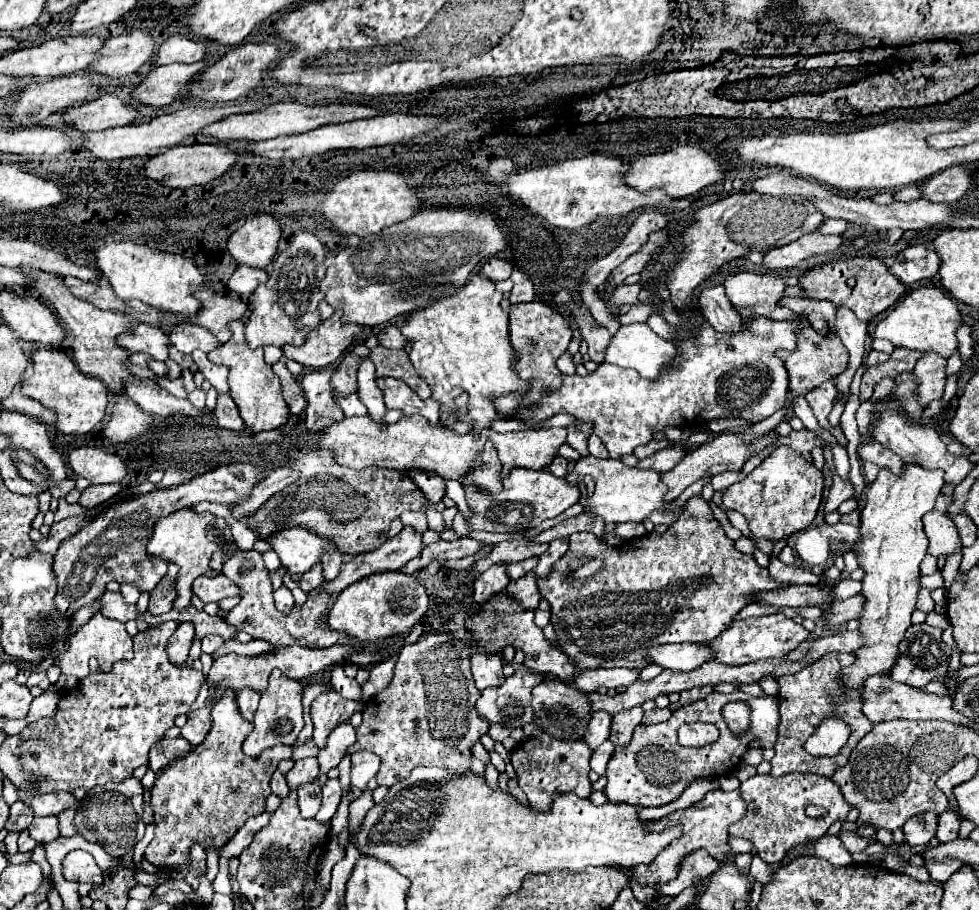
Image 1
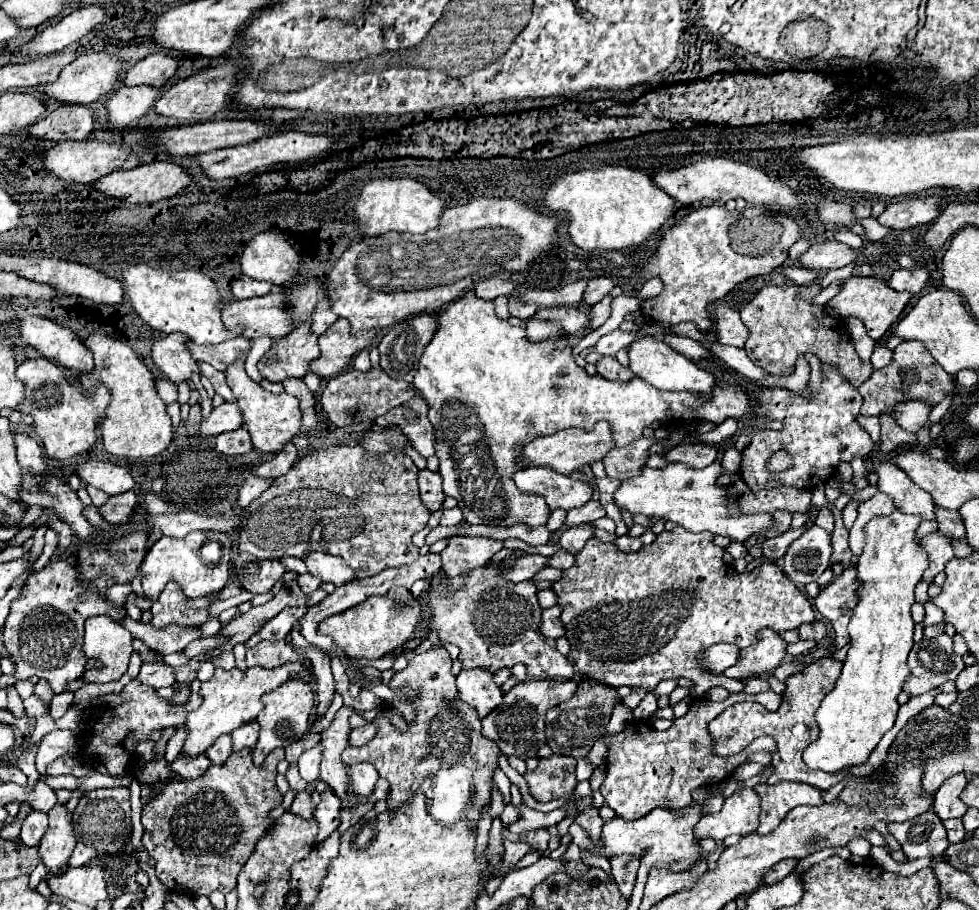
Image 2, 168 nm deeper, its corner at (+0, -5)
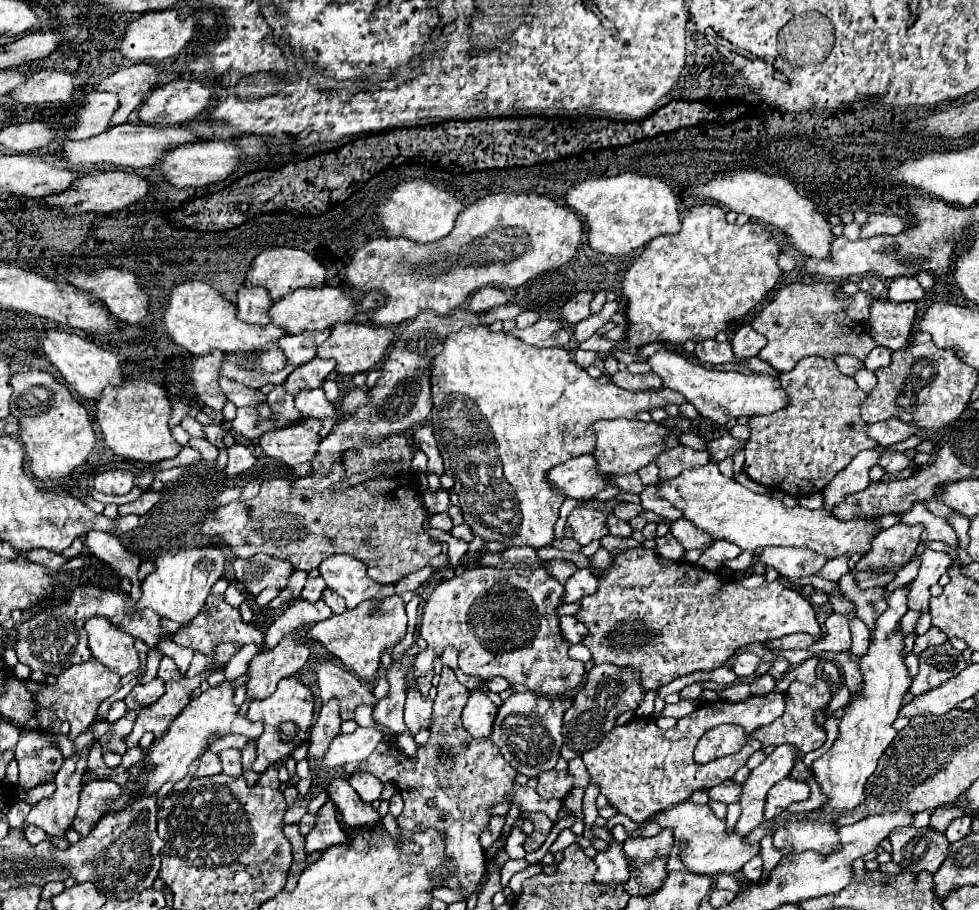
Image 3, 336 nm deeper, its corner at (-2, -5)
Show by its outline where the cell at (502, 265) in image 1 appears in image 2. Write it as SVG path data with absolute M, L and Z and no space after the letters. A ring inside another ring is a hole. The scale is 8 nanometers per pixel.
M493 276L489 280L483 280L481 284L475 286L475 294L479 298L483 298L483 300L495 300L499 296L509 296L513 290L515 290L513 282L503 280L499 276Z

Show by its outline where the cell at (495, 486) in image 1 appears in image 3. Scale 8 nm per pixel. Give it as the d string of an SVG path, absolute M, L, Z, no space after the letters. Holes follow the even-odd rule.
M481 324L479 328L461 328L457 334L447 336L447 340L443 344L443 352L439 352L439 356L435 356L433 366L431 366L431 396L433 396L433 412L431 412L429 420L431 420L433 432L435 432L435 440L439 444L439 452L441 452L443 462L445 462L445 472L455 482L453 492L459 496L459 508L463 512L465 524L475 534L479 534L485 540L499 540L499 542L517 544L517 546L525 546L527 544L527 546L533 546L533 548L541 548L541 546L549 546L551 544L553 526L555 526L555 522L559 518L559 506L565 500L565 496L555 494L549 488L549 484L545 482L545 474L547 474L549 468L557 466L557 464L563 464L569 458L575 458L575 456L581 456L581 454L589 454L593 451L595 437L591 424L595 420L601 420L601 418L635 418L639 412L651 412L653 408L665 408L669 404L681 406L683 402L687 402L679 392L671 392L667 388L661 388L659 392L631 392L631 390L623 390L623 388L615 386L611 382L611 378L607 378L607 376L591 378L585 368L581 368L581 366L577 366L573 362L573 358L569 356L569 352L565 348L557 348L557 346L555 348L535 348L535 346L523 344L523 340L519 340L519 338L507 334L507 332L493 332L485 324ZM495 456L501 460L501 472L503 472L503 480L505 482L501 482L499 476L495 478L495 472L499 472L499 470L495 470L497 468L495 466Z

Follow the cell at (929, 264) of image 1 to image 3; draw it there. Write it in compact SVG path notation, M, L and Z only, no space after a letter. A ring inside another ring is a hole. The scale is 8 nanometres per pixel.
M915 276L893 278L893 282L889 284L891 302L917 302L923 298L923 294L925 294L925 290L921 288L921 284L917 282Z

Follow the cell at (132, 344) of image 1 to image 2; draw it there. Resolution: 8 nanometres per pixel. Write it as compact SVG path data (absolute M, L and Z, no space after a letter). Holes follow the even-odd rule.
M173 334L157 340L151 350L153 362L161 368L161 372L175 384L191 380L193 374L201 374L197 360L193 360L191 350L187 346L187 336Z

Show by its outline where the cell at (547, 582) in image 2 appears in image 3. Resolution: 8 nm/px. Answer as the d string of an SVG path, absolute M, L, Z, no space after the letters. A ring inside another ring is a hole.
M579 568L575 576L565 582L563 602L577 602L585 594L593 594L597 590L597 578L587 568Z

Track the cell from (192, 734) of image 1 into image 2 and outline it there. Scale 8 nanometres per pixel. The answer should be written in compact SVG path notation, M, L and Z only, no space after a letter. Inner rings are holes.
M221 736L221 740L217 740L217 744L209 748L209 752L205 752L211 764L223 764L229 758L229 754L231 754L231 736Z

